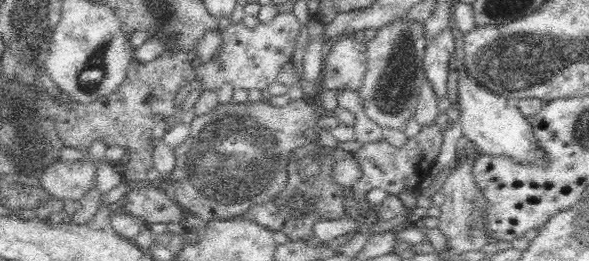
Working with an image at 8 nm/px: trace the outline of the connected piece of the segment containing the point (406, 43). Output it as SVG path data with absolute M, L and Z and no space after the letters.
M394 21L392 25L378 29L378 35L366 43L366 73L362 85L358 87L358 95L362 109L368 115L366 121L374 121L382 129L404 131L404 125L416 113L424 85L428 83L422 65L428 41L424 41L420 27L422 25Z

